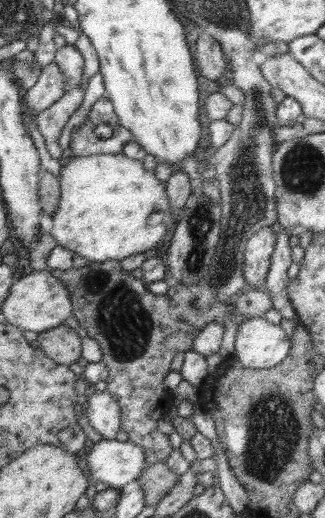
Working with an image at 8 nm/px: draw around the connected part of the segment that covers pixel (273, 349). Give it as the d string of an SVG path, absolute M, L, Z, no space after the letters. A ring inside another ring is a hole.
M257 317L242 322L236 334L235 357L252 369L273 368L288 356L291 338L278 325L264 317Z

